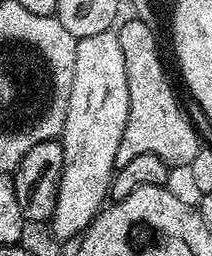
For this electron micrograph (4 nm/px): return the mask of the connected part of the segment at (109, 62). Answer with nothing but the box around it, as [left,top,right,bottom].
[50,31,129,240]

